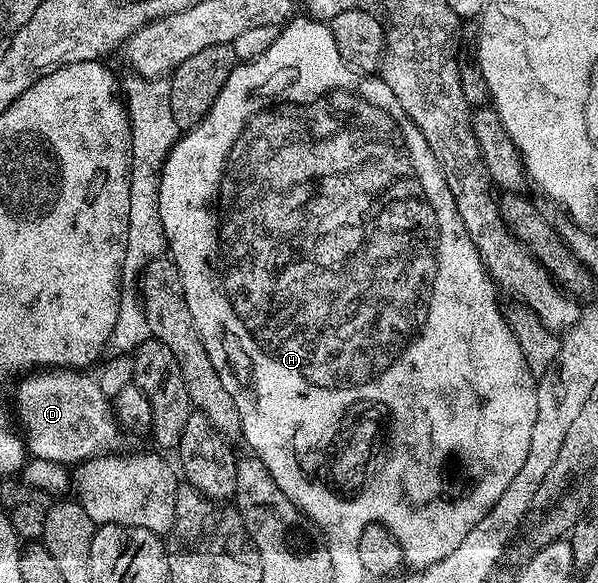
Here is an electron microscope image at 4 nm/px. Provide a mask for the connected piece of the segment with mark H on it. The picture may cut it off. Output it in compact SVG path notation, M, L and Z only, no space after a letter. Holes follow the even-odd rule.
M294 18L284 25L278 31L275 42L271 42L269 49L264 54L259 54L259 58L238 63L237 67L231 70L227 82L223 82L223 90L219 90L219 98L215 98L209 113L194 128L188 129L170 149L169 156L166 157L165 164L161 167L159 218L163 222L168 255L171 257L173 265L179 270L187 310L191 310L195 330L207 350L207 358L211 358L211 366L215 366L215 374L219 374L219 382L223 382L227 394L231 394L231 398L235 398L235 406L239 410L239 422L241 423L240 439L246 440L249 443L248 451L257 456L263 462L263 466L267 466L271 478L275 478L275 486L279 486L279 490L283 490L283 494L287 494L289 501L295 507L300 508L320 528L322 536L325 537L325 545L331 554L331 566L350 564L351 554L359 554L359 537L363 535L363 530L372 524L385 524L393 531L404 551L408 548L417 548L417 544L429 544L429 552L405 552L405 560L409 564L428 566L447 558L447 554L451 554L451 550L459 547L459 542L463 542L463 538L467 538L467 530L471 530L471 526L475 526L475 522L479 522L479 518L483 518L489 513L491 506L495 506L495 502L499 502L499 494L503 494L503 490L507 490L511 478L515 478L515 474L519 474L519 469L522 468L523 461L528 456L531 434L535 427L538 381L531 374L531 370L527 370L527 362L523 358L523 350L517 341L514 325L508 324L504 314L497 309L497 302L494 299L495 294L497 295L495 286L489 278L489 273L485 271L485 263L481 260L479 250L475 250L475 242L471 242L471 238L463 226L463 218L459 218L455 198L443 178L443 170L439 166L435 154L431 154L431 146L427 146L427 138L423 138L423 134L419 134L419 126L415 126L415 122L411 122L411 118L407 118L403 106L399 106L399 98L395 98L395 94L391 94L391 86L387 86L385 80L373 74L355 72L347 66L347 62L343 62L343 58L339 58L339 49L335 46L335 38L331 34L328 23L316 18L301 19ZM357 396L373 396L373 400L385 400L385 404L389 404L389 408L393 408L393 412L397 412L397 432L393 432L393 460L389 460L389 464L385 464L385 472L381 472L381 476L377 476L377 480L373 480L373 484L369 484L369 492L365 492L365 496L361 496L361 500L357 500L357 504L341 504L341 500L333 500L333 496L329 496L329 492L325 492L325 488L321 488L321 484L317 484L317 476L313 476L313 468L317 468L317 456L321 456L321 444L325 444L325 440L329 440L329 436L333 436L333 424L337 424L337 416L341 416L341 408L345 408L345 404L353 404L353 400L357 400ZM417 424L429 424L429 436L424 436Z

